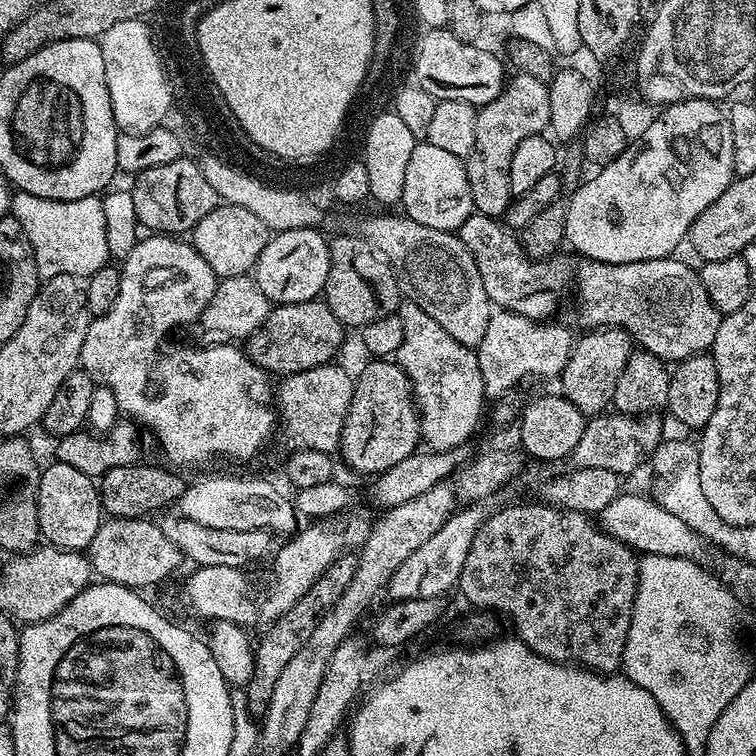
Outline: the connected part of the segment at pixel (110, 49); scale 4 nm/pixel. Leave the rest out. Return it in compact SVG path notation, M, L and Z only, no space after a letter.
M139 18L114 22L114 26L98 38L102 62L106 62L110 106L120 132L149 132L161 127L165 109L170 105L171 96L165 88L164 76L156 63L156 56L153 56L149 36L141 25Z

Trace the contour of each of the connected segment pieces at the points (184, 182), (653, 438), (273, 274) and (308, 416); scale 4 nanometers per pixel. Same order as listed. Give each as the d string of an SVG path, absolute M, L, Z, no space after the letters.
M181 158L166 162L166 166L153 166L150 170L135 173L132 184L130 211L136 215L141 229L152 234L188 234L210 210L221 203L219 195L206 182L205 175L195 162Z
M593 415L584 425L582 438L570 454L571 463L577 468L610 470L617 474L632 472L640 463L647 461L662 442L659 415Z
M315 227L300 228L269 235L262 254L258 254L254 279L273 305L306 302L323 293L330 274L329 237L318 231Z
M339 363L314 366L310 370L283 377L274 392L274 407L278 413L278 428L284 431L289 449L309 448L332 454L340 447L342 426L350 410L354 383L353 373L339 368Z

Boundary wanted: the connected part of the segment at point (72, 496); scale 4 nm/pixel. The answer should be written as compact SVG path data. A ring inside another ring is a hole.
M52 462L47 467L41 471L36 499L40 535L53 548L64 548L68 552L84 552L90 546L94 534L98 534L102 523L97 481L82 474L82 470L74 470L74 466Z

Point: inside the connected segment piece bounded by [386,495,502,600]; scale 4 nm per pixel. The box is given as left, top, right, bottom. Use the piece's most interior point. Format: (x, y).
(435, 568)

